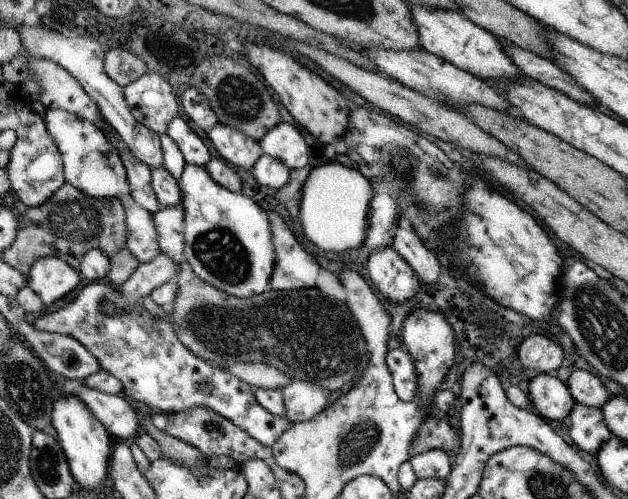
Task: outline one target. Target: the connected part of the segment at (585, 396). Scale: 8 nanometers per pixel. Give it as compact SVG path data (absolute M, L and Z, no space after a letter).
M575 370L566 385L576 403L589 407L600 409L611 396L599 377L587 370Z

